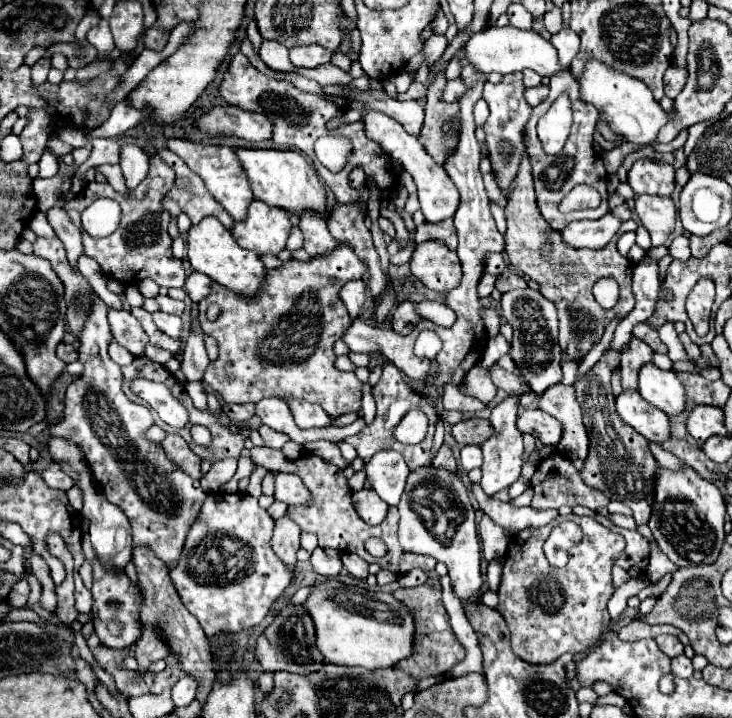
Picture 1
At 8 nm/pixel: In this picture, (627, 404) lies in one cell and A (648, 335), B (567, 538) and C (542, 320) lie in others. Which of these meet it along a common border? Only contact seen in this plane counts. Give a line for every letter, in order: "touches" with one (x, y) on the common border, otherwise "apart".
A: apart
B: apart
C: apart

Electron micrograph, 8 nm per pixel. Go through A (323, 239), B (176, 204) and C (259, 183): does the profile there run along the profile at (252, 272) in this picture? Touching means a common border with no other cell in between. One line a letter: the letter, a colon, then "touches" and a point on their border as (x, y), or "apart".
A: apart
B: touches (214, 217)
C: apart

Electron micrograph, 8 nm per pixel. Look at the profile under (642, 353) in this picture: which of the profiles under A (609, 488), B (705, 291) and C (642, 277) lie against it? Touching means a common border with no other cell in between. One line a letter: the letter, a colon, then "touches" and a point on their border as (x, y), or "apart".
A: touches (619, 358)
B: apart
C: touches (624, 341)

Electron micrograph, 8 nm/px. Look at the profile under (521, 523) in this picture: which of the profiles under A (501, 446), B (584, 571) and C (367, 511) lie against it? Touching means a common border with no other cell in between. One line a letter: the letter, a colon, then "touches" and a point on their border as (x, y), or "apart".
A: touches (484, 491)
B: touches (534, 527)
C: apart

